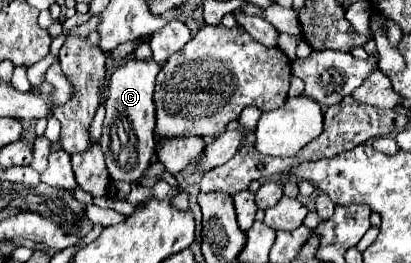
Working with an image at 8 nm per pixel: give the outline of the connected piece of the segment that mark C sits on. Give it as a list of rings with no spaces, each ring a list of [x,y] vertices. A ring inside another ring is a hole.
[[[131,58],[125,64],[121,64],[107,86],[107,116],[103,122],[103,132],[101,132],[101,148],[105,154],[109,178],[115,182],[125,182],[125,184],[135,184],[145,170],[149,168],[149,160],[153,156],[153,146],[155,146],[155,104],[153,104],[153,88],[155,88],[155,76],[161,70],[161,66],[149,58],[149,60],[137,60]],[[129,136],[135,138],[131,146]],[[129,158],[135,158],[135,164],[129,164]]]

